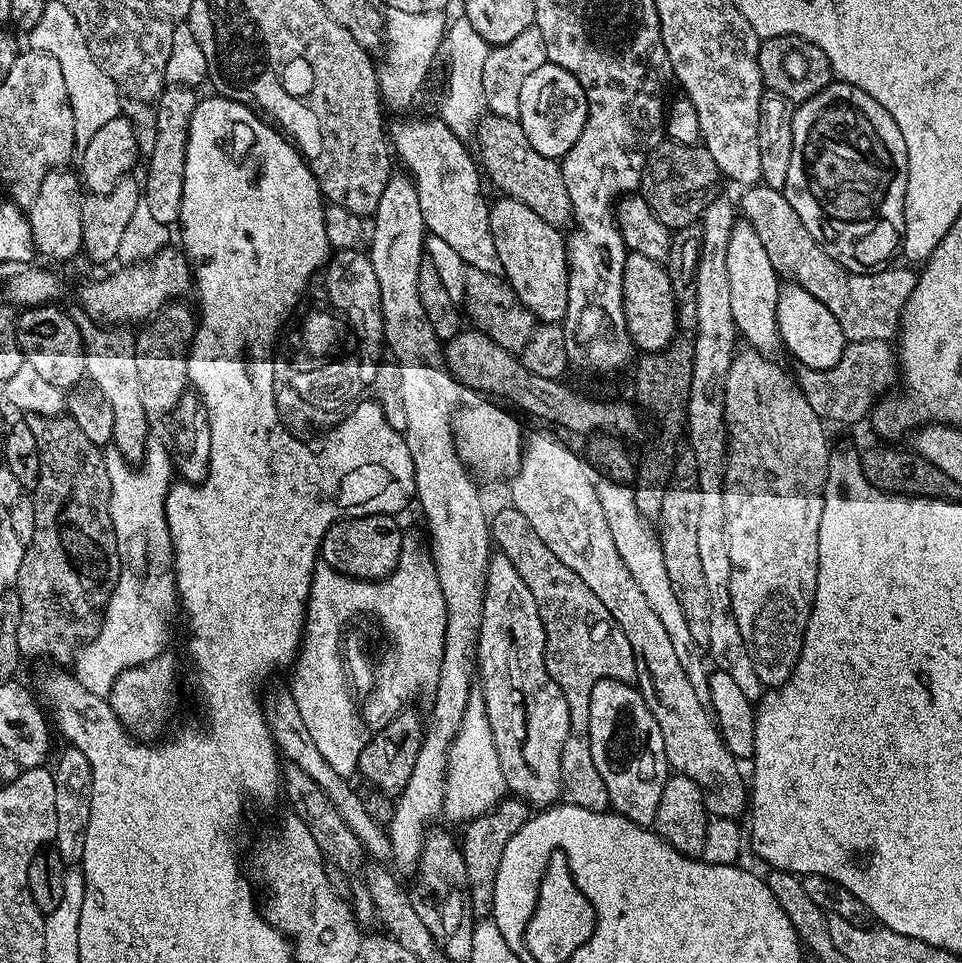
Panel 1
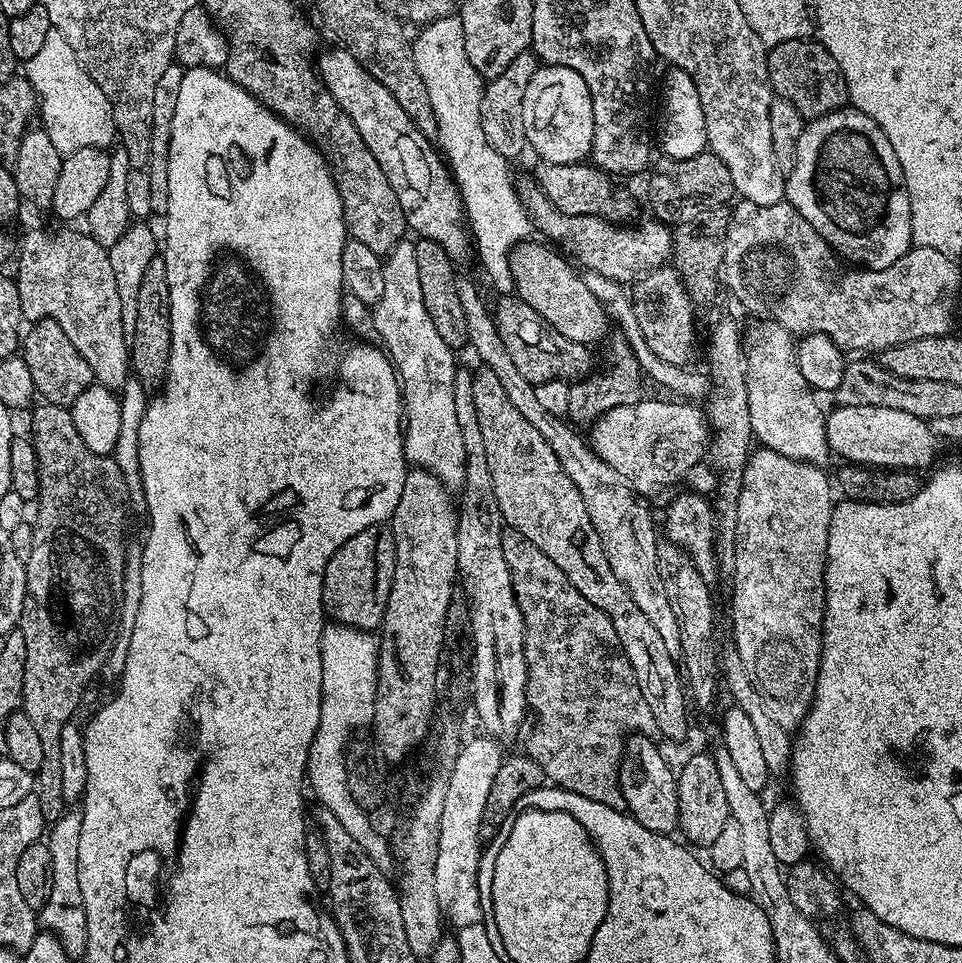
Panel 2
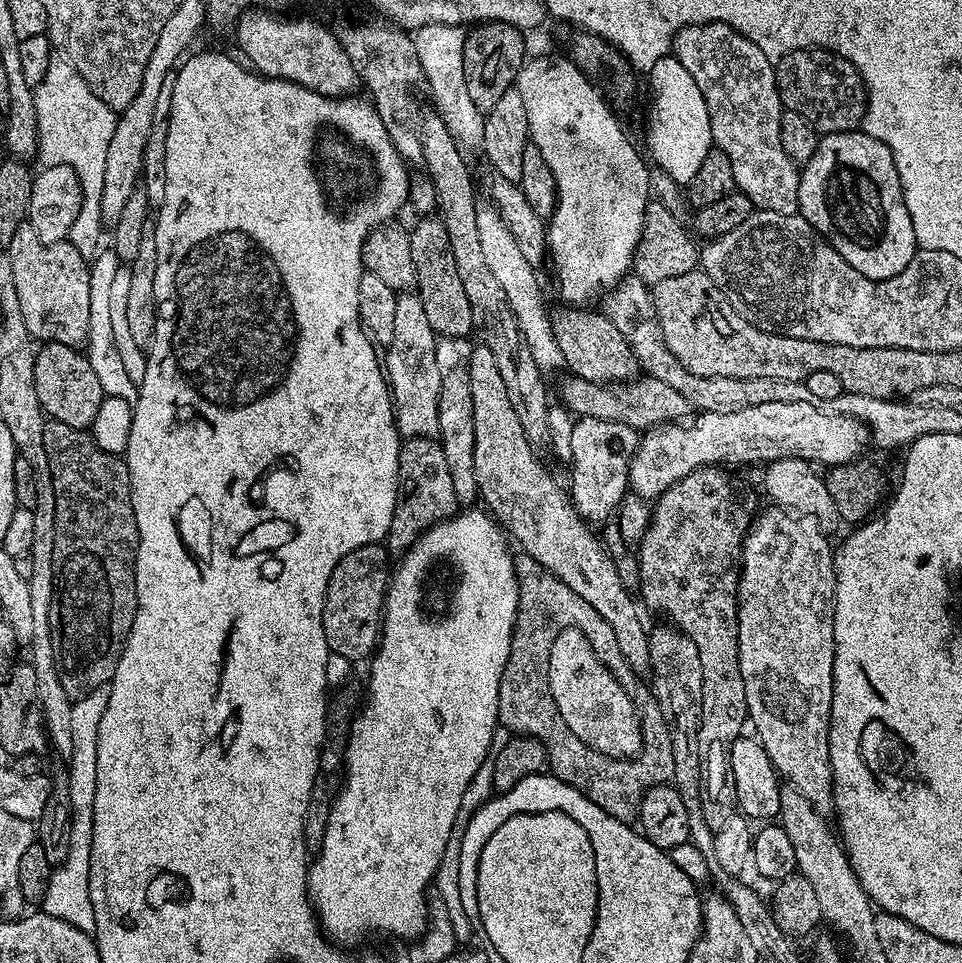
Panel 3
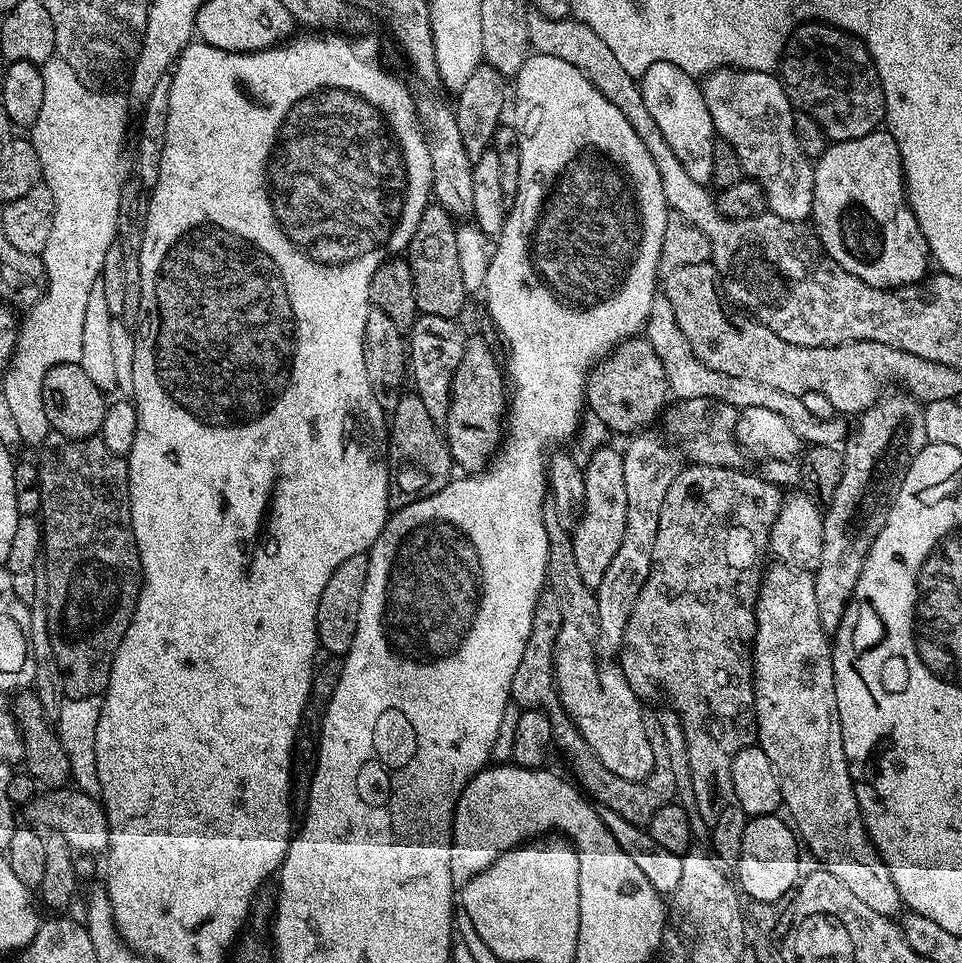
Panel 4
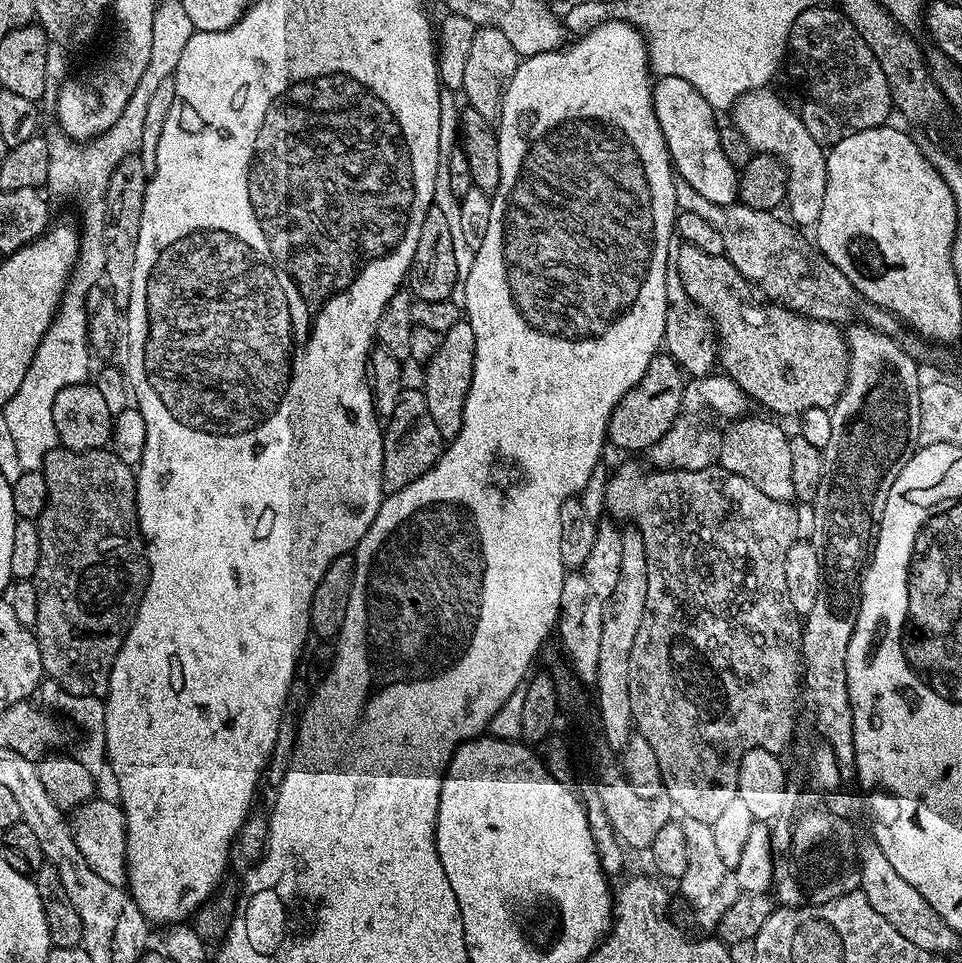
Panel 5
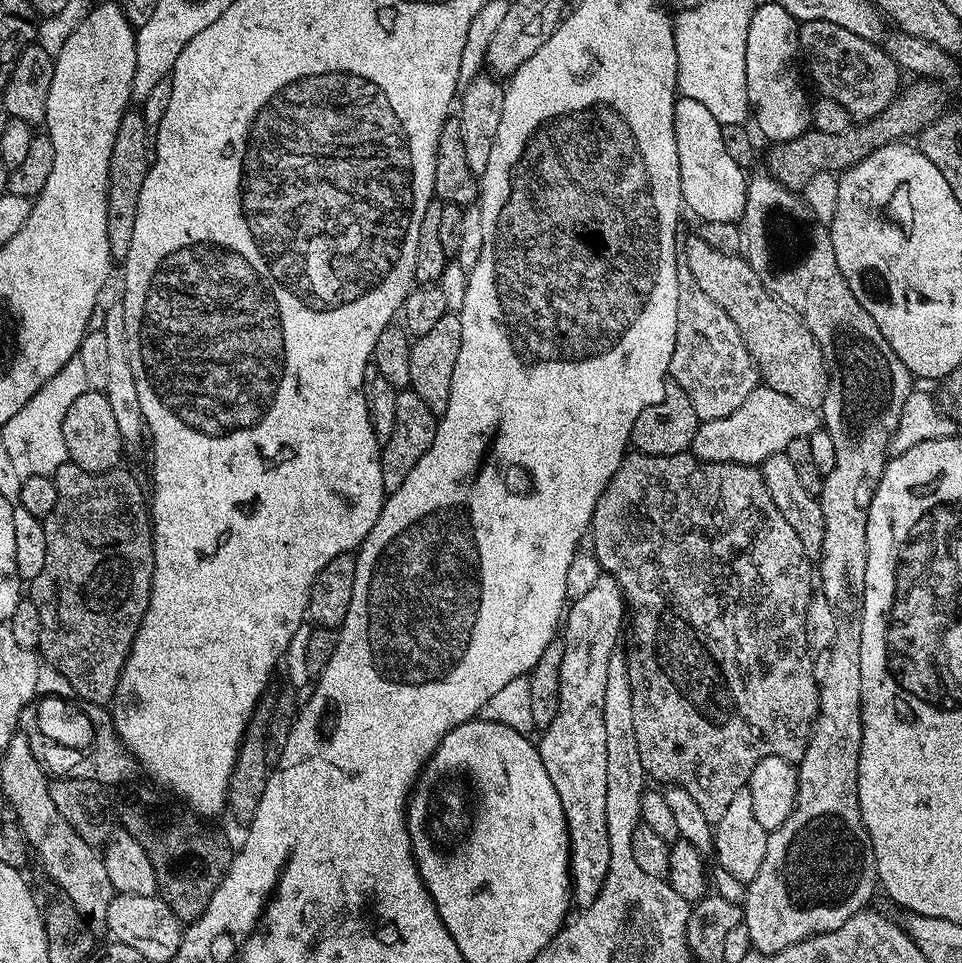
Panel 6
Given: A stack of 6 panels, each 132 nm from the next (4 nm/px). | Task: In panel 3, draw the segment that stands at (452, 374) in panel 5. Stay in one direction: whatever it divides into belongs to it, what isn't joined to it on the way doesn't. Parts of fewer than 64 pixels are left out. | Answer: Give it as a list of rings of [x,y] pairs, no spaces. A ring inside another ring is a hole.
[[[483,342],[477,343],[470,354],[470,398],[474,398],[474,478],[478,478],[479,499],[482,504],[484,500],[483,507],[499,521],[503,531],[513,541],[516,539],[520,543],[519,547],[523,551],[529,552],[547,572],[552,572],[559,580],[566,582],[566,586],[570,586],[574,594],[590,602],[590,606],[594,606],[594,610],[598,610],[598,614],[602,614],[602,618],[610,622],[610,630],[614,630],[614,638],[618,638],[618,646],[624,656],[632,654],[632,646],[647,647],[650,639],[648,640],[648,632],[640,621],[641,609],[634,596],[632,601],[632,596],[612,561],[615,559],[601,541],[600,544],[596,541],[593,529],[578,515],[571,495],[565,489],[564,492],[560,489],[559,482],[544,469],[543,462],[536,457],[539,456],[537,449],[526,438],[526,430],[522,430],[522,422],[518,422],[514,406],[510,406],[502,373],[498,371],[498,362]]]

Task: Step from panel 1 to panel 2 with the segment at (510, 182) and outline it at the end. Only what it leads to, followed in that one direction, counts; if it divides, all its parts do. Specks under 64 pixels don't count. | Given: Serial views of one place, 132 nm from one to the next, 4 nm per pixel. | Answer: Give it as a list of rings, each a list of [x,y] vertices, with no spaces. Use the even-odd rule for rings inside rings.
[[[531,175],[524,176],[521,180],[517,179],[515,185],[517,196],[531,220],[531,227],[536,232],[540,231],[545,236],[541,237],[553,245],[572,244],[577,258],[585,264],[584,268],[589,272],[597,272],[623,286],[628,286],[640,277],[647,276],[655,268],[665,267],[671,261],[673,229],[661,220],[641,219],[640,228],[620,226],[615,229],[616,236],[603,236],[604,228],[606,229],[605,221],[598,216],[571,216],[558,210]]]

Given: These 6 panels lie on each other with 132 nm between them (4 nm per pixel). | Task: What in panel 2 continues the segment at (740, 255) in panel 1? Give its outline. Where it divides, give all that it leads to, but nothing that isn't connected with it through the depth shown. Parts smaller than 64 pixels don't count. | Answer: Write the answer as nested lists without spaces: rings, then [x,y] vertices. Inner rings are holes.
[[[771,318],[746,332],[747,372],[746,392],[753,437],[763,447],[784,457],[824,464],[830,457],[825,422],[827,415],[817,399],[819,397],[798,370],[797,341],[793,333]]]

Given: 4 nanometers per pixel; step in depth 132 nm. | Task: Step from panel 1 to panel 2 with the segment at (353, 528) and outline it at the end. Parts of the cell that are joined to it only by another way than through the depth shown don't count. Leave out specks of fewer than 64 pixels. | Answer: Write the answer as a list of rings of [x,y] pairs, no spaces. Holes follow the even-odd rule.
[[[387,523],[366,526],[366,530],[358,530],[358,534],[354,534],[354,538],[342,542],[342,546],[338,546],[338,550],[330,558],[330,562],[324,571],[322,602],[324,603],[325,613],[335,623],[345,624],[347,628],[379,629],[384,623],[386,602],[390,598],[390,586],[394,582],[395,561],[394,534]]]

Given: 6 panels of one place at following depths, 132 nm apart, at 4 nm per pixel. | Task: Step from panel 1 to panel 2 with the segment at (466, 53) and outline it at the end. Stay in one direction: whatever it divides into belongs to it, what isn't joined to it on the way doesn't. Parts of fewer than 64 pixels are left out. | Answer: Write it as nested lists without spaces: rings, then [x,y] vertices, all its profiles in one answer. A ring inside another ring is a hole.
[[[458,16],[444,17],[425,25],[413,39],[414,62],[425,83],[430,106],[434,109],[437,139],[441,153],[463,198],[465,219],[483,268],[501,295],[513,290],[509,268],[512,249],[532,232],[531,220],[517,196],[507,157],[499,155],[486,142],[481,122],[481,94],[484,79],[466,58],[465,34]]]

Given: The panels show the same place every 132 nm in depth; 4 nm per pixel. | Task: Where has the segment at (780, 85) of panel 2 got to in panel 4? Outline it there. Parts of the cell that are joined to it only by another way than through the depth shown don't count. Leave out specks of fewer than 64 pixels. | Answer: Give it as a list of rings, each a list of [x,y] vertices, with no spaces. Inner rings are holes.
[[[809,22],[792,31],[780,56],[778,79],[793,109],[814,118],[829,141],[862,138],[885,123],[884,91],[872,56],[857,36],[832,24]]]

